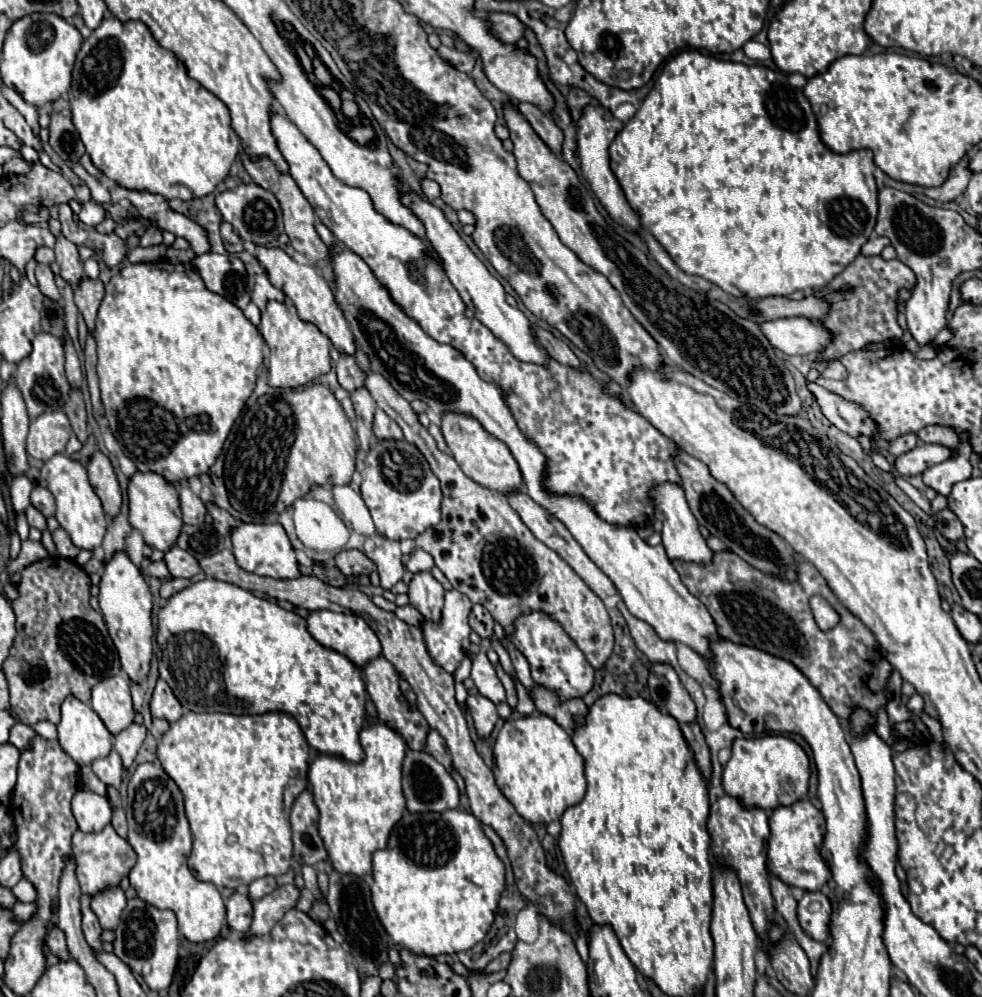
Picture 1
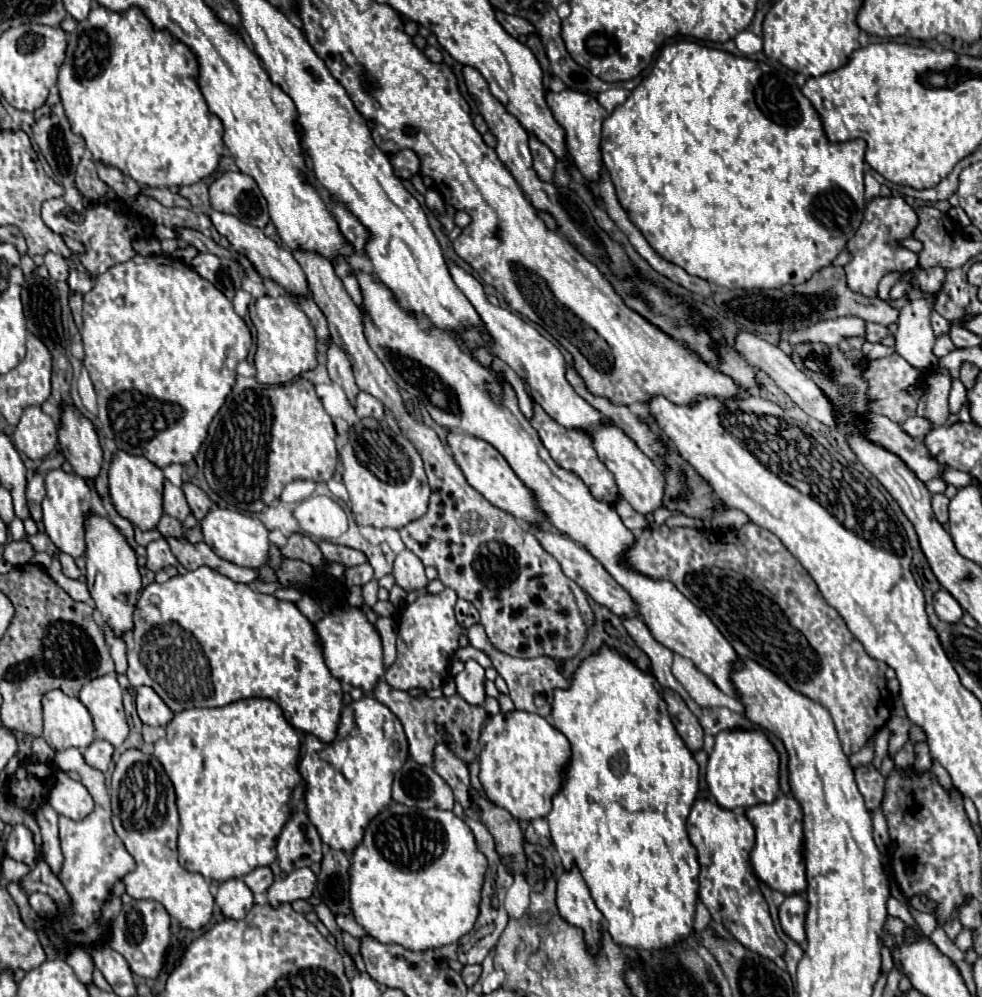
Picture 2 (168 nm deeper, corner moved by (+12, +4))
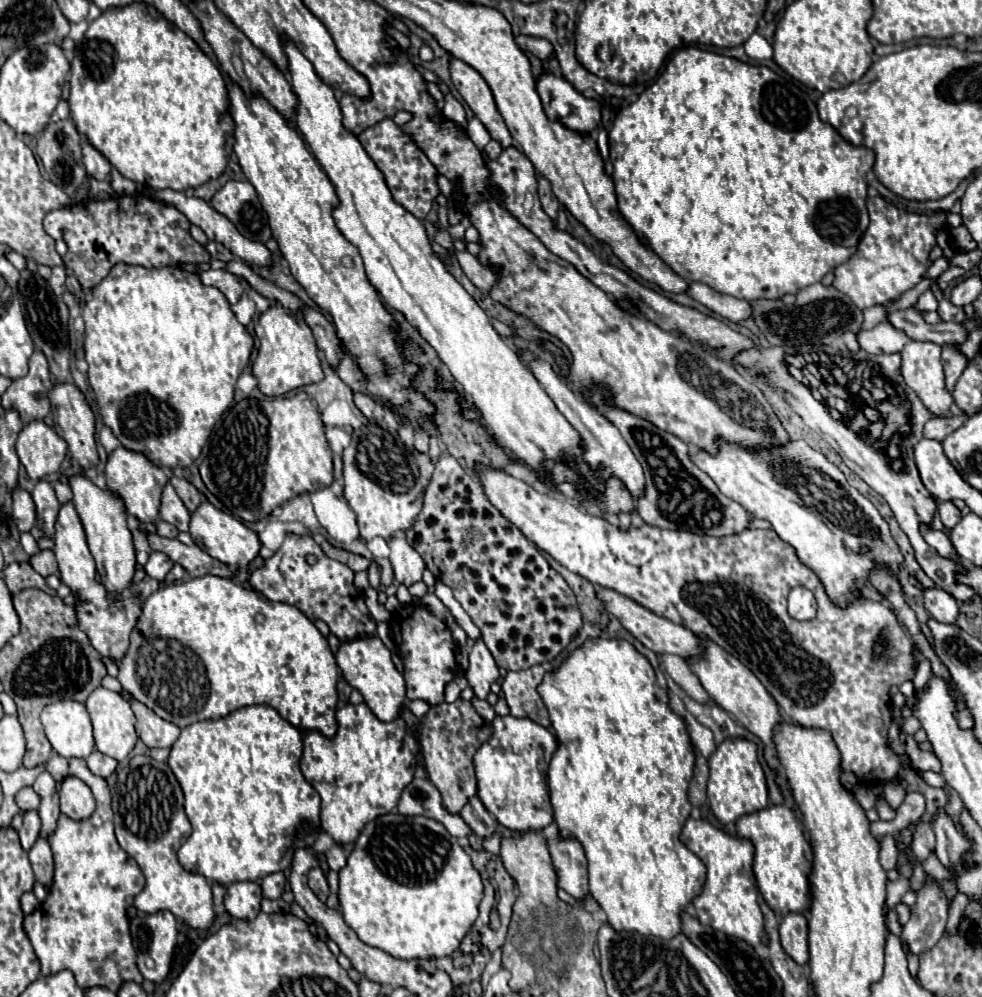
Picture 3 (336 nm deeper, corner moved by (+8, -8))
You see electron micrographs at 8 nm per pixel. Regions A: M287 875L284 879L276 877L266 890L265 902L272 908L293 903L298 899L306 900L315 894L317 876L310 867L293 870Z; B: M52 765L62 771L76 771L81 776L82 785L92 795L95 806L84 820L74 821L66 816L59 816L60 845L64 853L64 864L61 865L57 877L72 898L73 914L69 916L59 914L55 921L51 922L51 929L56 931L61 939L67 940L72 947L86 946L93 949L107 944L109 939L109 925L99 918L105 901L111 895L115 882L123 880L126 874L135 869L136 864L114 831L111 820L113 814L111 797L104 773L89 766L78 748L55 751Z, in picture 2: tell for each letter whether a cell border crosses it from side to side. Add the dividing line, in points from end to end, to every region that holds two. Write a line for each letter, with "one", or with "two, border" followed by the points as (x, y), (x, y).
A: one
B: one

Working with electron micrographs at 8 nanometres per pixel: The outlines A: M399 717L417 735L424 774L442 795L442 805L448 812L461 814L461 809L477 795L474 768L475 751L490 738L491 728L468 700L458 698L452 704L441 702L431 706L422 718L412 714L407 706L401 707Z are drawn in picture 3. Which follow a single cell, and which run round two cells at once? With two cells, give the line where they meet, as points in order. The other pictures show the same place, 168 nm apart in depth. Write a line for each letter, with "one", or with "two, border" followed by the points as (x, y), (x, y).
A: one

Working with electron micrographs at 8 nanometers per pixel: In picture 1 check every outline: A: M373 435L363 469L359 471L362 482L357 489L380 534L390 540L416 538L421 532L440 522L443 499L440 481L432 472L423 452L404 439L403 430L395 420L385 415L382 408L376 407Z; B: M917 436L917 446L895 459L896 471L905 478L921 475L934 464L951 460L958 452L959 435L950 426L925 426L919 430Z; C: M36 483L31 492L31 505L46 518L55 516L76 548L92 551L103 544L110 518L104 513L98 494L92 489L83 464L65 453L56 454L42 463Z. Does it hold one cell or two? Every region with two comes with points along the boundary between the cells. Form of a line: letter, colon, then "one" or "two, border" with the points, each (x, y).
A: two, border (374, 438), (389, 438), (403, 439)
B: two, border (919, 441), (943, 443), (955, 454)
C: two, border (37, 485), (43, 485), (51, 493), (55, 503), (55, 515)

